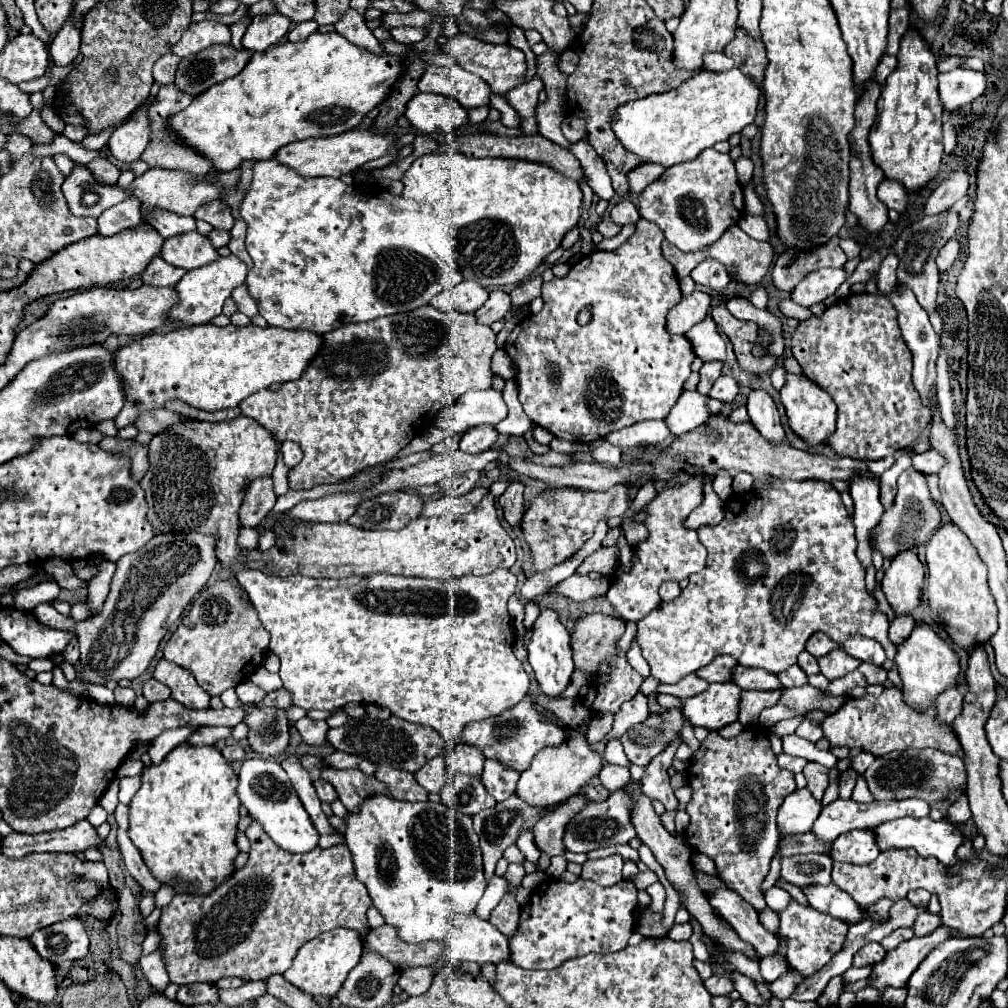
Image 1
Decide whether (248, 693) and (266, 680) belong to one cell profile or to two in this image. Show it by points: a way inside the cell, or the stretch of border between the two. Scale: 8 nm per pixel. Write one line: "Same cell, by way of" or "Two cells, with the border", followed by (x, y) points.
Two cells, with the border (250, 679), (253, 683), (256, 683), (256, 686), (259, 686), (260, 688), (262, 688), (262, 690), (265, 690), (267, 693)

